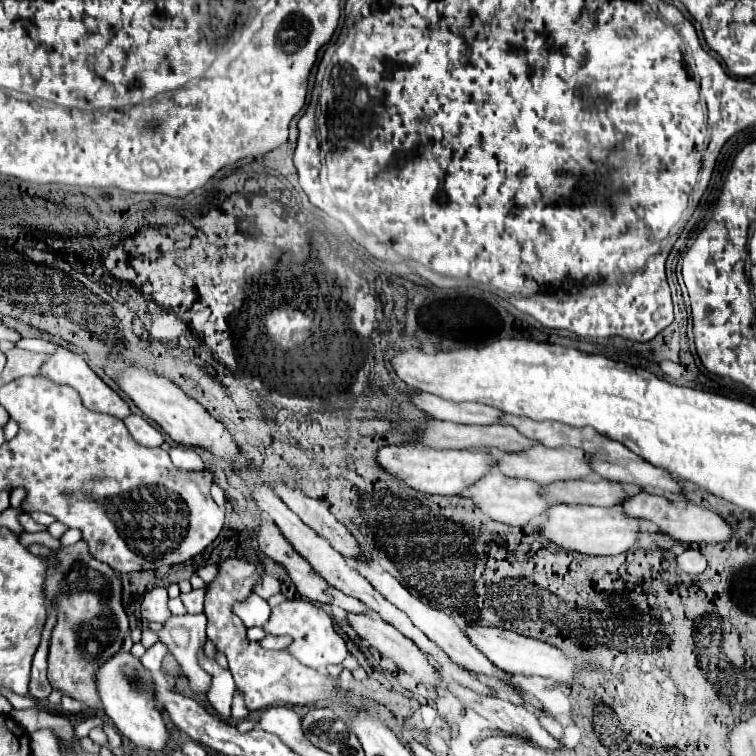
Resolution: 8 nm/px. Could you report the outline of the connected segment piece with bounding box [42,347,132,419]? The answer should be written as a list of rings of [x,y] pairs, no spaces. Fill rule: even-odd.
[[[60,347],[60,349],[46,361],[46,365],[42,367],[42,375],[48,377],[48,379],[52,379],[54,383],[56,383],[56,379],[60,379],[62,383],[74,387],[74,389],[80,393],[82,403],[84,403],[90,411],[108,413],[108,415],[112,415],[112,417],[116,417],[116,419],[126,419],[128,415],[132,415],[128,403],[126,403],[116,391],[112,391],[112,389],[88,367],[88,363],[86,363],[80,355],[68,351],[68,349],[64,349],[64,347]]]

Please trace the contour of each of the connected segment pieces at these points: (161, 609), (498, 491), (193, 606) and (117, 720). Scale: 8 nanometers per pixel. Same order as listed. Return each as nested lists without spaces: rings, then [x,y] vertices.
[[[152,587],[150,591],[144,593],[142,605],[140,605],[140,615],[142,615],[142,619],[164,623],[164,621],[172,615],[166,603],[168,603],[166,587]]]
[[[490,471],[468,487],[468,497],[472,499],[476,509],[480,509],[484,515],[488,515],[490,519],[494,519],[498,523],[506,523],[506,525],[522,523],[524,525],[524,523],[544,515],[546,507],[550,507],[548,501],[542,499],[540,489],[542,489],[542,485],[534,485],[532,481],[512,479],[512,477],[504,477],[498,471]]]
[[[192,589],[190,593],[180,593],[180,599],[188,613],[202,613],[204,605],[204,589]]]
[[[120,651],[108,663],[104,663],[102,669],[98,669],[96,683],[98,683],[98,693],[102,699],[104,713],[112,719],[116,729],[126,739],[130,739],[134,745],[150,749],[150,751],[164,751],[168,747],[170,733],[162,721],[162,713],[156,703],[154,679],[152,679],[150,671],[146,671],[142,667],[140,659],[136,659],[132,653]]]

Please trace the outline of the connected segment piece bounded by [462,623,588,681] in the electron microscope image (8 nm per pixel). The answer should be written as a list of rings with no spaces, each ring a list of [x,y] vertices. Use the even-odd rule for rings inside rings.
[[[468,623],[462,627],[462,631],[496,667],[510,671],[512,675],[538,675],[538,677],[550,677],[554,681],[572,681],[576,671],[580,671],[582,667],[588,667],[588,663],[568,657],[560,649],[556,649],[544,641],[518,635],[518,633],[502,629],[502,627],[484,627],[478,623]]]

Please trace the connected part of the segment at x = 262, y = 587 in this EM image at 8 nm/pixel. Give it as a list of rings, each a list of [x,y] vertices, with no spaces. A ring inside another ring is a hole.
[[[264,575],[262,583],[260,583],[254,591],[256,591],[256,593],[260,593],[260,595],[262,595],[262,599],[270,599],[272,595],[276,595],[276,593],[280,593],[280,591],[282,591],[282,583],[280,583],[280,581],[276,581],[276,579],[272,579],[270,575]]]

